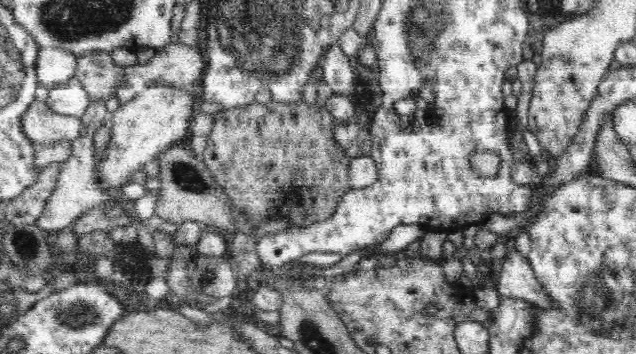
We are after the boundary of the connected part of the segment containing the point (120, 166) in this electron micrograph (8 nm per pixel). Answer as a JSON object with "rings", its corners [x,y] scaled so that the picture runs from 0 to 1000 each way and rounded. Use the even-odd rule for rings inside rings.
{"rings":[[[245,229],[244,237],[234,237],[228,251],[225,251],[219,266],[214,266],[212,277],[203,285],[201,291],[197,291],[195,297],[187,299],[187,305],[179,316],[178,333],[176,333],[176,373],[178,381],[173,390],[171,412],[164,424],[162,441],[151,455],[151,472],[149,472],[149,523],[153,523],[153,534],[156,540],[171,540],[173,534],[181,534],[184,540],[192,540],[195,525],[200,520],[204,520],[204,503],[206,492],[212,486],[214,480],[220,480],[231,463],[231,458],[237,458],[237,452],[244,452],[244,441],[250,441],[250,432],[259,429],[272,407],[274,401],[278,401],[278,395],[285,395],[294,379],[294,367],[297,367],[303,322],[300,322],[300,311],[303,311],[303,294],[310,294],[310,282],[307,282],[307,271],[300,266],[300,254],[269,254],[269,249],[259,249],[259,240],[269,240],[261,237],[261,229]]]}

